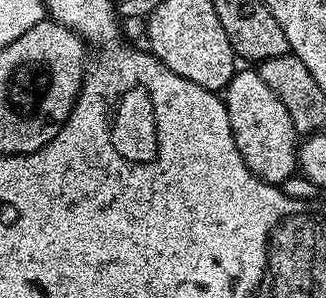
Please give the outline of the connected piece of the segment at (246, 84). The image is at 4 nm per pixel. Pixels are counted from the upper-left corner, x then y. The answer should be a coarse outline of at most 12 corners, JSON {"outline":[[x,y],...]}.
{"outline":[[258,70],[225,89],[233,141],[249,169],[286,184],[299,167],[289,109]]}

